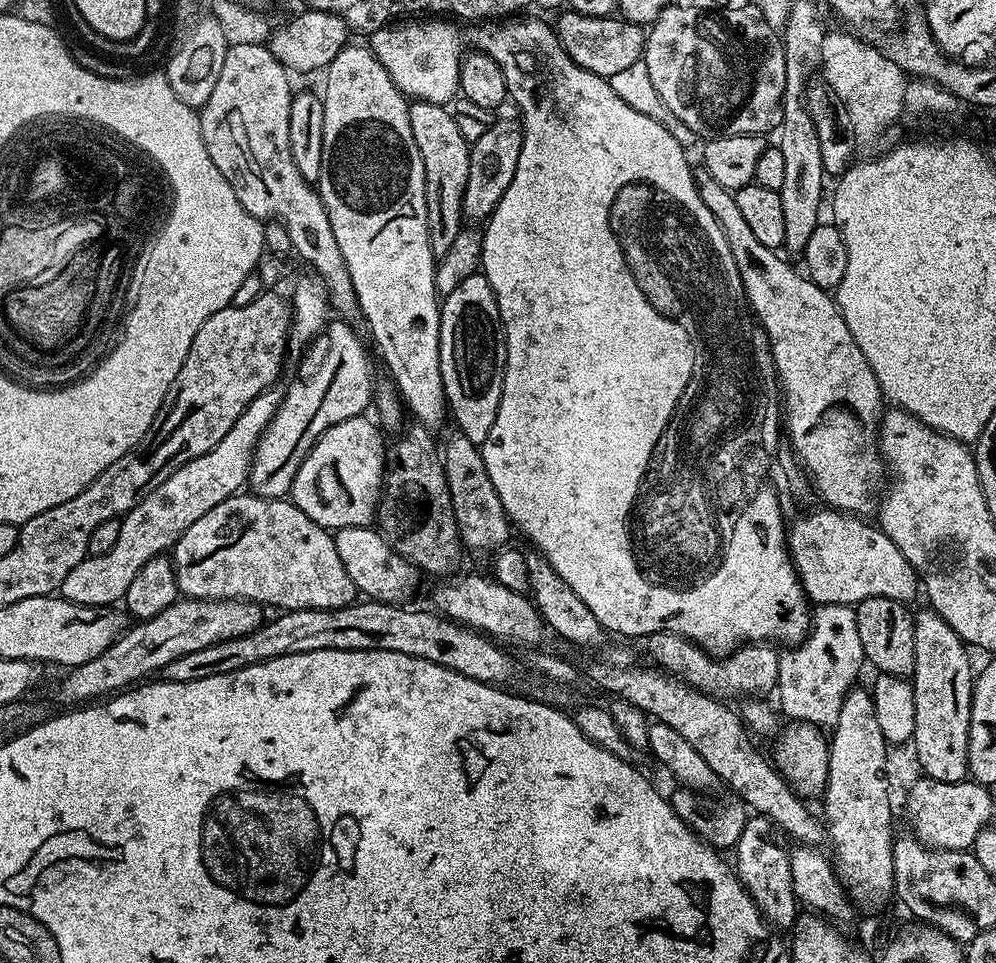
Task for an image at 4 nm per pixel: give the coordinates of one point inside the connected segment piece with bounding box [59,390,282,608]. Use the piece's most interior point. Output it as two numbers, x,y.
150,529

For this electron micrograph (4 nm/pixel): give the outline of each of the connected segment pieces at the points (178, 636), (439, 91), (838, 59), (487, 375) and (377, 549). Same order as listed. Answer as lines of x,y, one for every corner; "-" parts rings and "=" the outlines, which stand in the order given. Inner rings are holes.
177,598
170,606
166,606
166,610
162,610
162,614
154,614
154,618
133,623
129,632
128,629
121,631
115,642
98,654
98,658
90,658
90,662
67,669
63,673
64,681
60,684
60,696
68,703
65,705
76,706
93,698
119,694
129,686
151,677
148,676
151,672
159,673
170,662
174,662
174,658
190,654
190,650
202,650
206,646
214,646
214,642
250,634
264,623
264,612
265,609
252,600
=
404,18
399,22
385,24
377,32
371,33
372,53
378,58
378,62
382,62
382,66
386,66
386,74
390,74
394,86
398,86
405,98
447,105
448,99
457,95
458,67
465,55
466,47
464,48
464,40
455,26
457,27
455,23
444,18
=
827,31
820,49
820,72
840,102
844,118
851,124
857,143
874,141
904,110
907,75
882,50
868,46
853,33
=
482,274
465,278
450,295
443,297
440,306
440,369
451,419
456,419
455,427
477,446
486,442
486,434
490,434
490,426
494,426
494,418
498,418
505,362
504,327
500,325
500,311
494,290
=
375,527
338,528
335,529
334,539
338,558
342,558
342,566
346,566
346,574
350,574
357,593
368,598
384,600
387,604
411,601
408,599
415,594
422,573
406,558
399,556

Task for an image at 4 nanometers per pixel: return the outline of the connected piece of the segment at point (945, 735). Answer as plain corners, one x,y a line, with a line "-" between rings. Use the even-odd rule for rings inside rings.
925,610
914,616
914,670
910,683
914,690
914,734
910,747
917,754
919,771
927,779
938,782
962,782
969,779
968,735
970,734
970,714
974,669
968,657
969,649
960,635
941,618
937,612

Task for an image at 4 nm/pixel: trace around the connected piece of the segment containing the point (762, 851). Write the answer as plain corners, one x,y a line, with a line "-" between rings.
759,814
749,815
746,826
734,849
734,867
742,886
758,906
765,921
773,929
788,930
798,919
798,901
794,894
794,882
790,876
790,852
784,849
786,837
775,822

